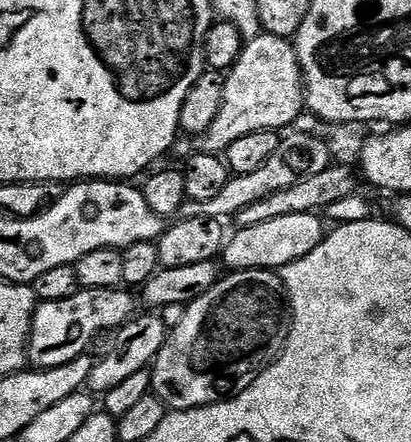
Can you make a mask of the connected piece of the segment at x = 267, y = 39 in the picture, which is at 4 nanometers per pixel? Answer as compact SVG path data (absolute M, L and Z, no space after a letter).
M262 33L242 46L237 63L225 75L223 105L219 109L219 117L211 121L202 135L189 142L193 143L193 147L181 141L176 144L175 151L181 157L188 157L198 151L224 153L232 143L239 141L239 137L247 137L247 133L280 132L281 127L292 128L292 123L303 112L304 102L305 88L296 46L288 39Z

